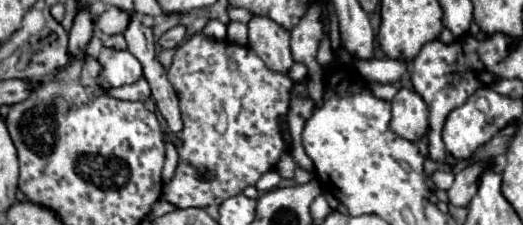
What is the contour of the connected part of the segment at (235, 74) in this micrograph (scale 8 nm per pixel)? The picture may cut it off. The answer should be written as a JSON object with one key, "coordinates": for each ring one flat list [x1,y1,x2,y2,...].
{"coordinates":[[196,33,176,49,168,69,168,81,174,85,176,93,180,93,184,129,178,137,166,133,166,139,170,139,178,149,180,163,172,181,164,185,162,199,174,203,180,209,210,205,218,207,224,199,240,195,248,185,256,185,256,181,266,171,276,169,282,153,288,151,280,119,288,115,292,103,292,91,296,83,290,77,270,71,250,47,230,43,228,39,216,41,204,33]]}

